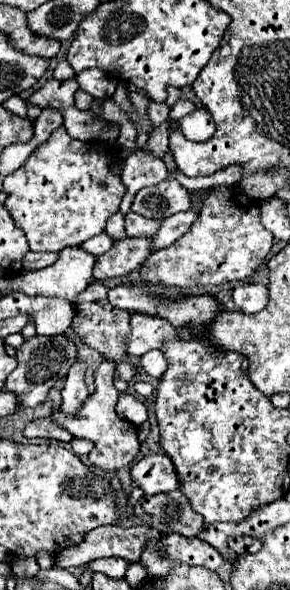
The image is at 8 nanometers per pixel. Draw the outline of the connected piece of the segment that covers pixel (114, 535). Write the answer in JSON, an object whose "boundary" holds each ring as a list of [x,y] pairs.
{"boundary":[[[100,526],[84,537],[76,547],[65,548],[56,555],[56,564],[63,568],[80,566],[92,560],[107,557],[120,557],[128,562],[138,562],[144,548],[144,540],[156,538],[160,532],[146,526]]]}

